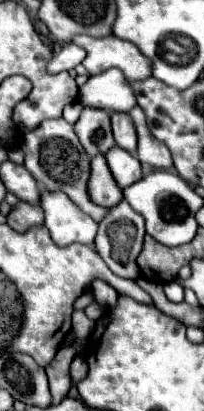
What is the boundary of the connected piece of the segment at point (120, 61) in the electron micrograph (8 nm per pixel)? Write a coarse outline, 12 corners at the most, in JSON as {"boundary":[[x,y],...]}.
{"boundary":[[76,35],[90,75],[120,69],[128,81],[150,77],[150,61],[130,41]]}

